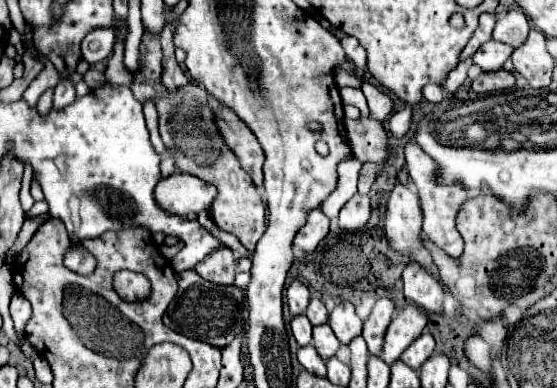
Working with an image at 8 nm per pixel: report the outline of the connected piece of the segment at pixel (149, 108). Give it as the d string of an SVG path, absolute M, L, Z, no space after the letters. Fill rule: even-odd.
M146 100L144 102L144 116L146 116L146 124L148 124L148 130L150 130L150 140L156 148L158 154L162 154L166 148L160 140L160 134L158 134L158 114L156 114L156 106L152 100Z

